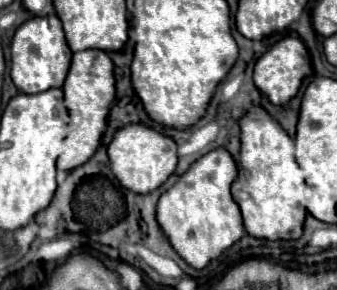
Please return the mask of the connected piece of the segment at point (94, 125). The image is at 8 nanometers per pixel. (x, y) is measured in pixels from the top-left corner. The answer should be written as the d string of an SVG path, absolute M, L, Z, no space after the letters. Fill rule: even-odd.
M102 50L76 52L62 90L64 104L68 108L68 124L62 154L56 160L56 168L68 172L86 164L86 160L94 156L96 148L100 146L100 138L106 130L106 118L114 102L114 64L108 58L108 54Z

